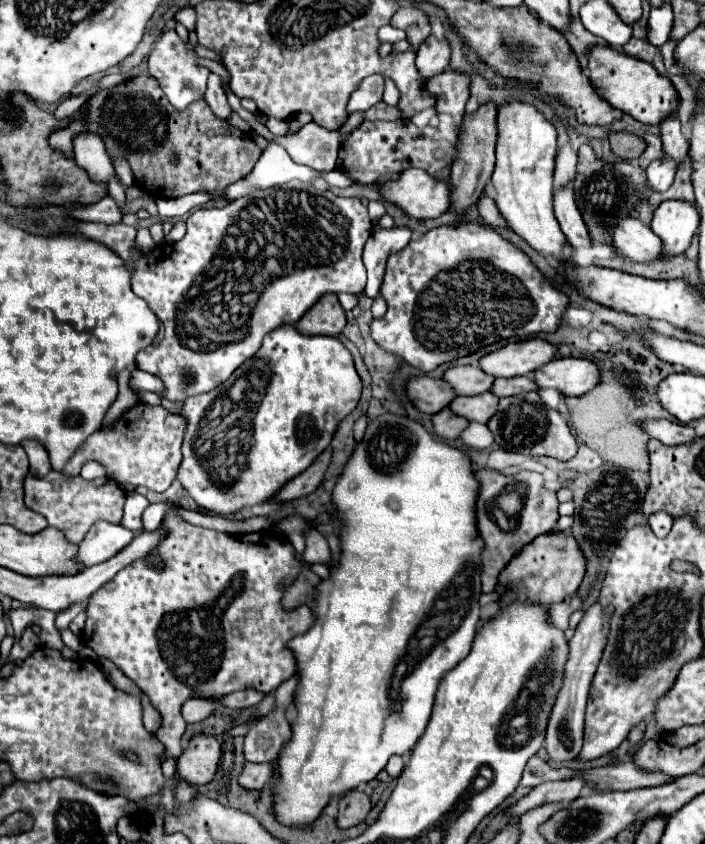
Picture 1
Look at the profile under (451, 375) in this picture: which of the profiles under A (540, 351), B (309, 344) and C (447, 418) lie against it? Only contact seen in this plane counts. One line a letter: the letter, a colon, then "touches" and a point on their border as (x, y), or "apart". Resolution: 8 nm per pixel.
A: touches (485, 371)
B: apart
C: apart

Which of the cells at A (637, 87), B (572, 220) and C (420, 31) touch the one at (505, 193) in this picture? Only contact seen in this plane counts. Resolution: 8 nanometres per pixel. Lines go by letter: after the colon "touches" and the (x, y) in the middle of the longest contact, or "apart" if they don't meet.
A: apart
B: touches (556, 219)
C: apart

